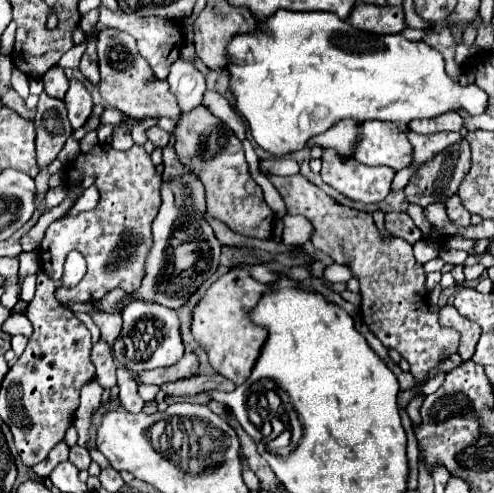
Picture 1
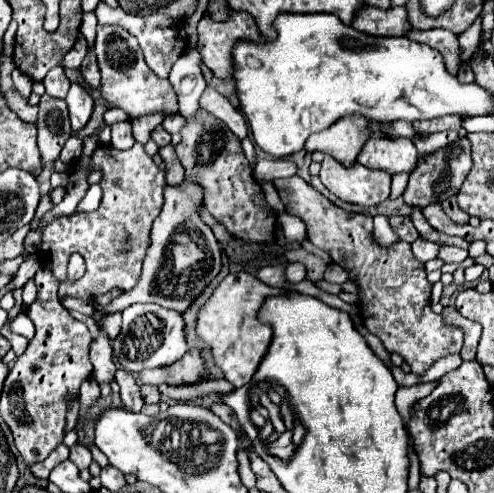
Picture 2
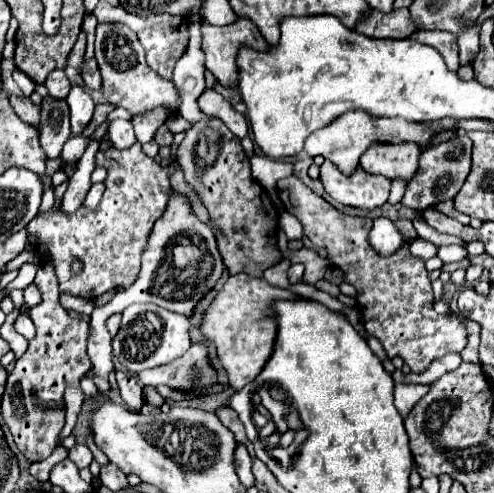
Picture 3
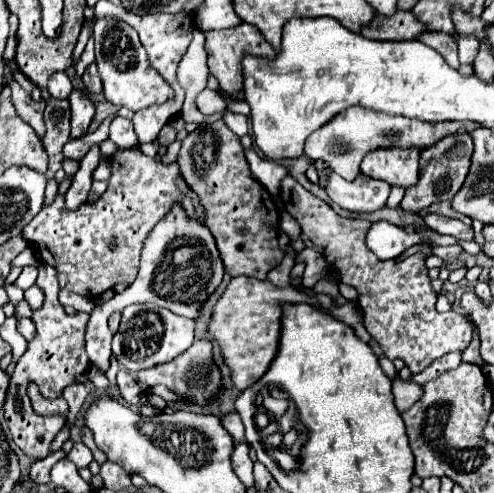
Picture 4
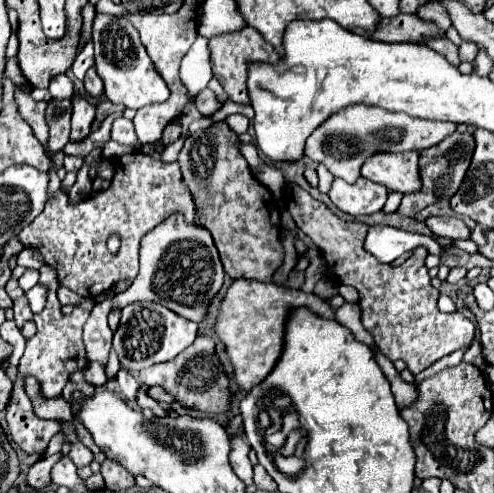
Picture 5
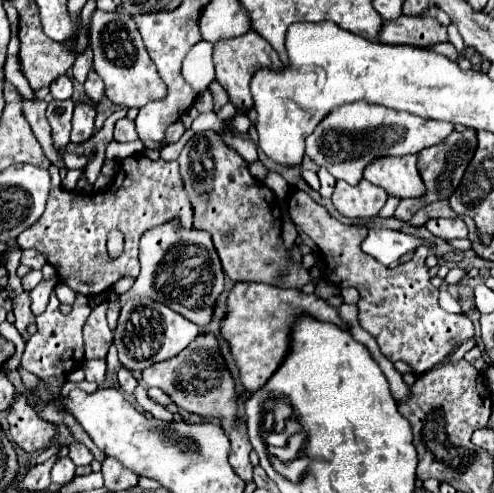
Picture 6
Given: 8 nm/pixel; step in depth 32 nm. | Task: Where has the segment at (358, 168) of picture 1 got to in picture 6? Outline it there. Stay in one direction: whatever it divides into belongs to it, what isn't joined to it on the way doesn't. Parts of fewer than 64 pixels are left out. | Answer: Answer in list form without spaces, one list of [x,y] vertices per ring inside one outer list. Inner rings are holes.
[[[364,178],[356,186],[350,186],[348,182],[338,180],[332,192],[332,204],[340,214],[348,218],[376,216],[386,204],[386,200],[388,200],[388,194],[384,192],[384,188]]]

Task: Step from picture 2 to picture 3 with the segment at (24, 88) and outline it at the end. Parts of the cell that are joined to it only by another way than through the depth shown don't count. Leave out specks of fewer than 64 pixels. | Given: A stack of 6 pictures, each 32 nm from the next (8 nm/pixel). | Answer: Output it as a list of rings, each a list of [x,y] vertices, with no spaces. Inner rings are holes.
[[[15,69],[12,73],[12,77],[14,79],[14,82],[18,84],[18,88],[24,92],[24,96],[30,96],[30,94],[34,92],[34,86],[36,86],[36,84],[23,72]]]

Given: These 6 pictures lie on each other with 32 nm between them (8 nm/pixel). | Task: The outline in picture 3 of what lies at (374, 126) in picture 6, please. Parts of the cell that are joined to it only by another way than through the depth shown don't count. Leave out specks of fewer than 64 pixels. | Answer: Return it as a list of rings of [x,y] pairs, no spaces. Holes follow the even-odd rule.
[[[346,112],[344,116],[336,118],[336,122],[328,124],[328,128],[316,130],[306,138],[304,150],[310,156],[324,156],[332,160],[344,174],[354,172],[358,166],[360,154],[364,154],[364,148],[368,144],[382,140],[382,142],[416,142],[416,144],[426,144],[434,136],[432,130],[424,128],[422,124],[412,124],[408,120],[384,120],[384,118],[374,118],[374,116],[362,116],[362,112]]]

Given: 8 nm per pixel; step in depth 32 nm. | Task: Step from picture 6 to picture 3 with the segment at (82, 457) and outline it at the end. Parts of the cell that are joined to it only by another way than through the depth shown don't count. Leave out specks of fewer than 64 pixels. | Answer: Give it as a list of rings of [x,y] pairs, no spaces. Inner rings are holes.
[[[76,444],[76,446],[70,450],[68,458],[70,458],[78,468],[88,468],[90,462],[92,462],[92,452],[88,450],[86,444]]]

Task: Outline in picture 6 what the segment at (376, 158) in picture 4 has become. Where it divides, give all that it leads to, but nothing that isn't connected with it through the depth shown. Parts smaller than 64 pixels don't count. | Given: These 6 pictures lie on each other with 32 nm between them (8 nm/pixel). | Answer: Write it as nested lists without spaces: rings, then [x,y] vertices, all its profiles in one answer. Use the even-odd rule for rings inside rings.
[[[416,154],[380,156],[364,168],[364,178],[398,198],[414,198],[424,192],[424,182],[416,166]]]

